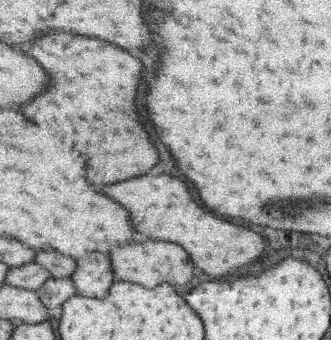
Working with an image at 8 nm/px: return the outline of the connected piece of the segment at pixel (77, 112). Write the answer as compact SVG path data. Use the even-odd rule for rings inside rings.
M71 33L39 37L31 43L27 55L35 57L35 61L51 73L51 87L23 109L39 125L43 125L43 121L53 121L53 129L59 129L65 141L71 139L75 151L87 159L87 177L91 185L99 189L145 175L159 163L159 151L141 123L137 107L139 83L145 71L137 57L107 41ZM133 129L143 129L143 137Z

